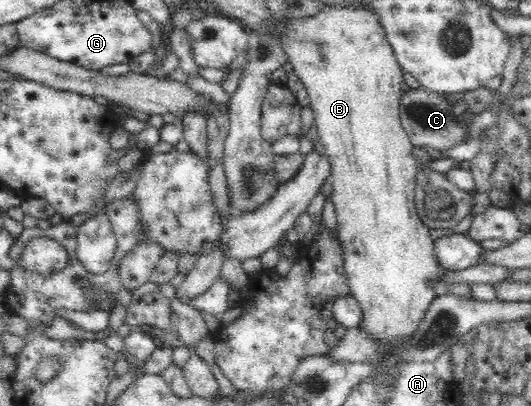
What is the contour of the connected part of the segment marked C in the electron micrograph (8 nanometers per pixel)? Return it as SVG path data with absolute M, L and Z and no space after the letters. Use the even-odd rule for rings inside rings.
M421 86L410 89L400 98L399 115L414 147L432 148L447 153L454 146L467 143L469 140L469 124L473 117L469 113L468 105L452 96L433 92Z

